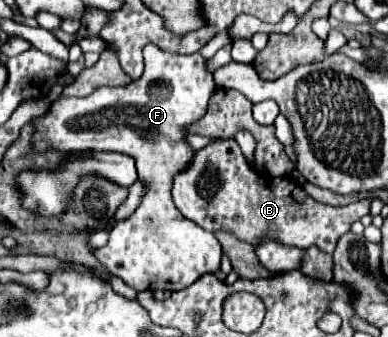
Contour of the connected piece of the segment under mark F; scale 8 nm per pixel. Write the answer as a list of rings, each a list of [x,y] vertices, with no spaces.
[[[156,44],[144,46],[144,74],[130,82],[128,86],[114,86],[114,88],[98,88],[94,94],[86,98],[58,98],[56,102],[50,104],[48,112],[38,118],[36,124],[36,136],[34,136],[34,148],[36,150],[46,150],[54,148],[60,152],[70,152],[70,150],[112,150],[112,152],[122,152],[128,154],[136,160],[138,166],[138,176],[140,180],[148,182],[148,192],[142,198],[142,204],[136,208],[136,212],[118,222],[114,230],[110,232],[108,244],[104,248],[94,250],[92,254],[96,260],[106,266],[114,276],[122,278],[128,286],[134,290],[182,290],[190,286],[196,278],[204,274],[214,274],[220,268],[222,260],[222,250],[214,234],[208,234],[206,230],[200,230],[194,222],[188,222],[184,218],[170,196],[170,186],[174,174],[184,170],[188,162],[192,160],[194,150],[182,140],[186,134],[184,126],[192,124],[194,120],[202,118],[206,112],[208,98],[214,90],[214,80],[212,74],[204,66],[204,58],[196,54],[168,54],[160,50]]]

